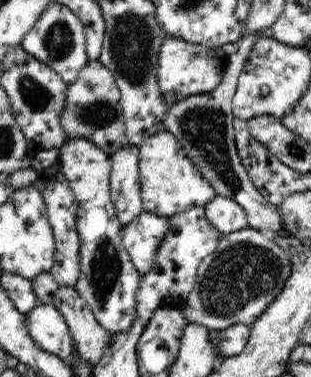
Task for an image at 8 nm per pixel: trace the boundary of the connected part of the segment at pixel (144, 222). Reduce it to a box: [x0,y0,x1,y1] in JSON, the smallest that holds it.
[123,211,169,276]

